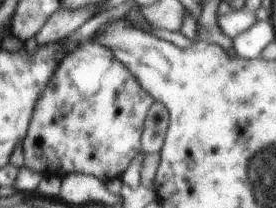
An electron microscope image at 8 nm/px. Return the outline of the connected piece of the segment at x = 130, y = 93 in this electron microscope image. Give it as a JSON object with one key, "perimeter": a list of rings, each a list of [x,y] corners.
{"perimeter":[[[84,40],[62,55],[48,85],[37,99],[28,133],[21,141],[23,166],[43,175],[64,176],[80,173],[94,176],[103,183],[118,177],[130,159],[140,151],[142,121],[152,97],[134,79],[132,72],[119,61],[110,48]]]}

